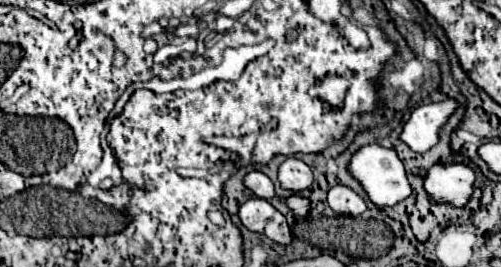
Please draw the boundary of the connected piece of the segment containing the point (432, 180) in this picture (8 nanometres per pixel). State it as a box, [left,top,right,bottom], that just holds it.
[423,163,475,207]

